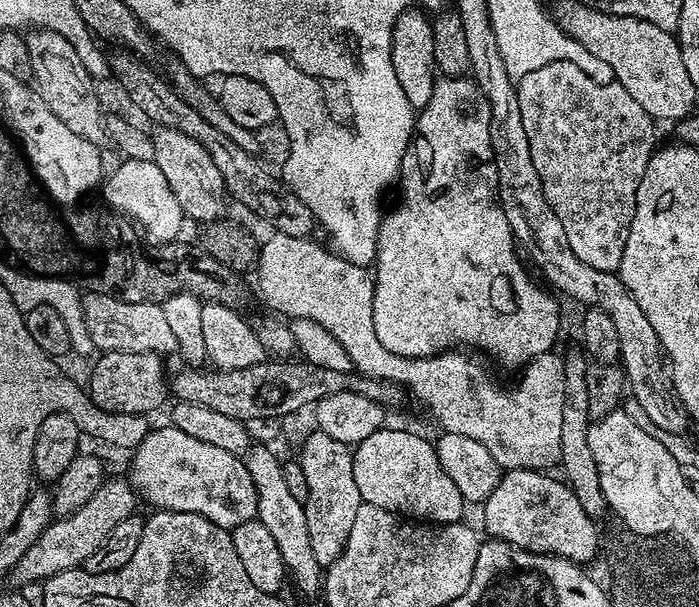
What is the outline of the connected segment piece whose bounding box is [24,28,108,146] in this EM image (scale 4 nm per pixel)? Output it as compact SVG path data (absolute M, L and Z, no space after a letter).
M32 30L24 36L26 50L30 50L30 66L32 67L32 84L35 85L40 102L50 107L51 112L66 123L74 134L86 138L97 146L107 143L107 127L104 113L100 108L100 100L94 88L94 78L82 66L82 58L78 58L78 50L70 46L62 34L54 30Z

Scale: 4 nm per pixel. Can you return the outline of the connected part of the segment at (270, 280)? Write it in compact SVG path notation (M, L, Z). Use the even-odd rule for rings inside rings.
M272 232L268 241L260 244L260 292L264 300L272 308L281 312L284 318L303 318L318 322L346 350L352 360L355 371L362 376L389 380L391 384L399 384L409 397L418 403L441 424L444 432L466 434L466 438L474 438L474 442L482 442L486 450L494 458L501 469L534 468L548 470L560 463L560 447L562 446L562 406L564 405L564 361L555 351L534 358L519 373L520 381L507 392L496 385L496 380L488 376L488 372L476 360L471 360L464 350L449 350L436 356L422 358L406 358L398 354L390 354L382 342L378 342L378 334L374 334L374 318L372 303L376 285L367 267L346 262L337 256L335 251L315 244L312 238L290 238L290 234Z

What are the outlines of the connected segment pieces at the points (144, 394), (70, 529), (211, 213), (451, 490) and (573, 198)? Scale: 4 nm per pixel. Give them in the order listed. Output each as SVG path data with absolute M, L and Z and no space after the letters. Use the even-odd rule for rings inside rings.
M106 352L100 355L97 355L96 365L92 368L92 373L88 376L88 384L86 383L86 391L89 396L91 396L92 401L96 403L96 405L102 410L106 410L107 412L117 412L118 414L138 414L139 416L145 414L152 414L152 411L155 410L156 407L159 406L160 403L164 400L164 395L167 397L170 392L170 384L166 379L166 372L164 376L164 364L159 355L154 352Z
M105 479L82 507L68 516L53 519L46 530L38 534L38 542L34 542L34 546L30 546L30 550L26 550L26 554L22 554L22 558L18 558L12 567L10 580L16 583L13 585L43 582L54 574L62 574L62 570L81 567L86 558L90 558L90 554L94 554L94 550L98 550L98 546L110 538L110 530L114 530L118 522L130 518L137 511L136 500L138 501L138 493L127 479Z
M157 127L152 141L154 142L154 154L152 159L156 161L158 170L162 170L167 189L176 194L178 206L182 209L189 221L221 219L226 201L222 174L218 174L218 166L210 158L203 146L194 138L179 132L174 128Z
M385 426L379 428L374 434L370 434L370 438L355 445L352 465L354 466L354 483L358 485L358 494L365 504L382 506L382 510L387 512L394 512L401 517L429 524L459 524L465 519L466 502L458 486L454 486L450 474L442 470L442 462L438 462L436 445L431 439L428 441L426 437L419 436L416 432L407 432L404 428Z
M550 62L550 66L541 66L539 70L530 70L516 84L516 93L518 94L518 107L522 110L522 126L526 129L526 138L530 138L530 158L534 158L534 170L538 170L538 178L542 182L542 190L546 194L546 202L558 214L558 222L562 222L562 230L566 230L566 238L570 242L570 250L586 262L586 266L594 266L594 270L603 272L616 272L622 262L622 250L626 250L626 238L630 238L630 222L634 218L636 209L636 199L638 198L638 186L642 182L642 174L646 174L646 162L650 162L652 153L658 147L656 141L657 121L653 120L621 84L599 84L590 78L590 74L582 74L574 62Z

